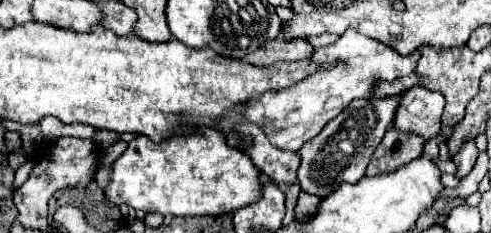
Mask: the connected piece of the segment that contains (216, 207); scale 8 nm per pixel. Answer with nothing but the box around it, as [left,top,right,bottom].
[104,126,260,216]

